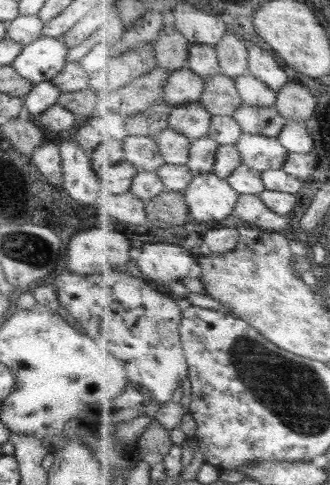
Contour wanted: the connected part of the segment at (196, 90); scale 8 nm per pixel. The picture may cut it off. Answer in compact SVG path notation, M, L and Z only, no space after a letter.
M179 68L171 73L165 86L163 99L172 107L191 102L201 102L206 84L203 77L191 69Z

